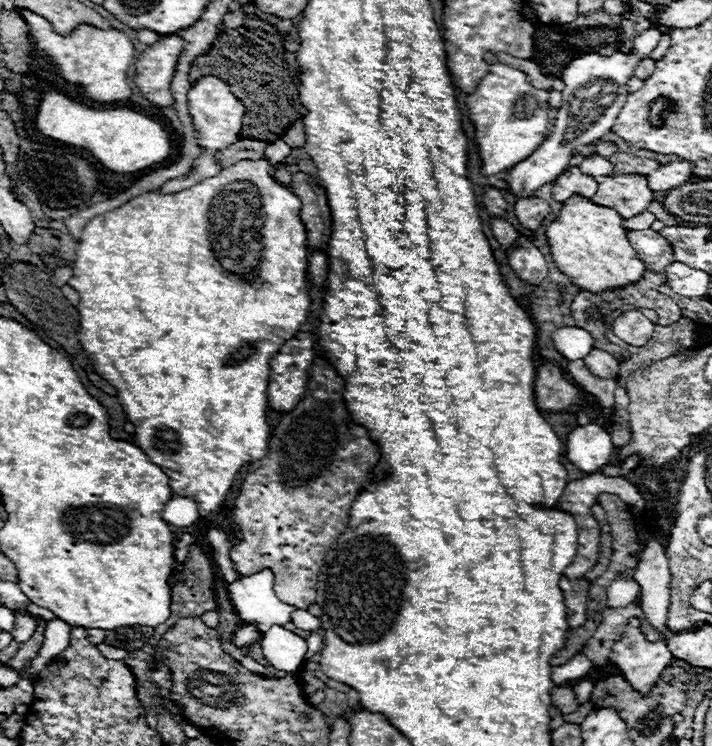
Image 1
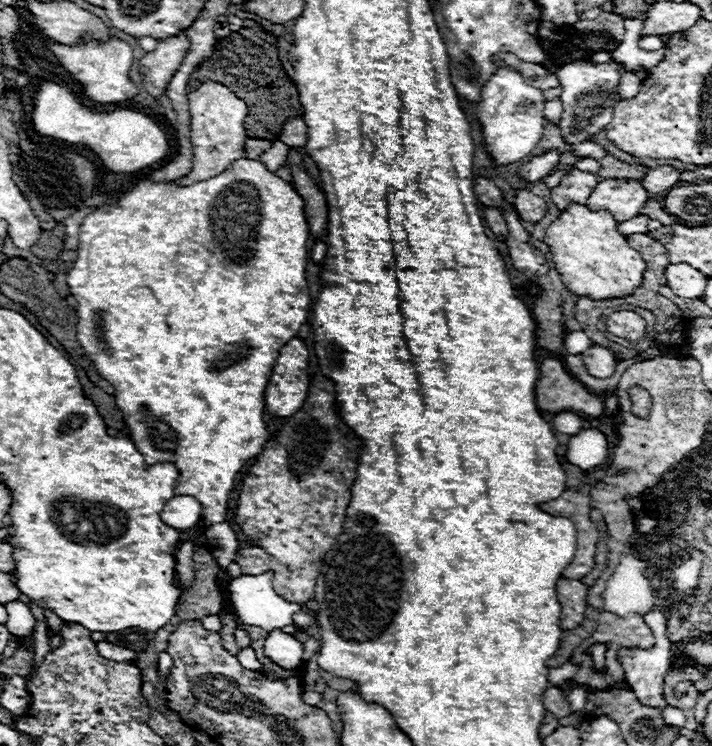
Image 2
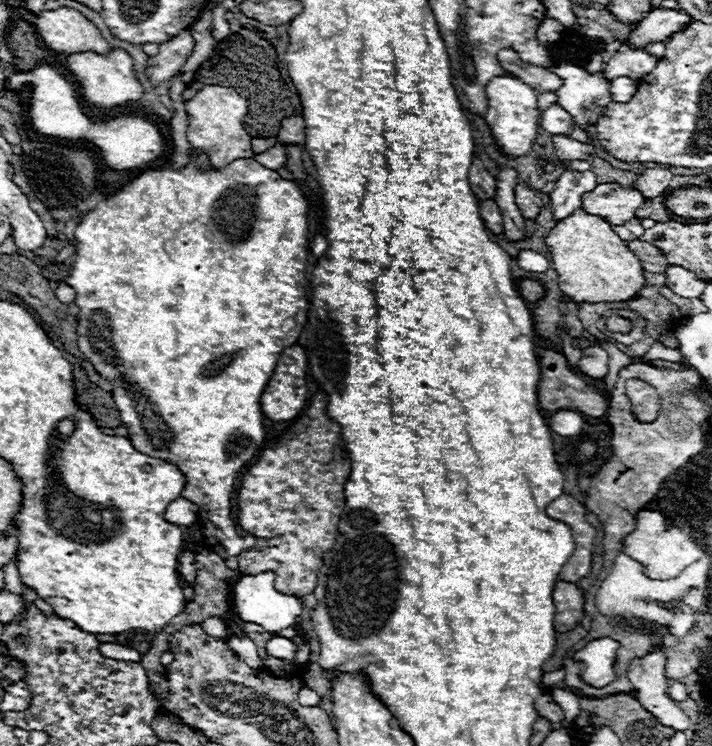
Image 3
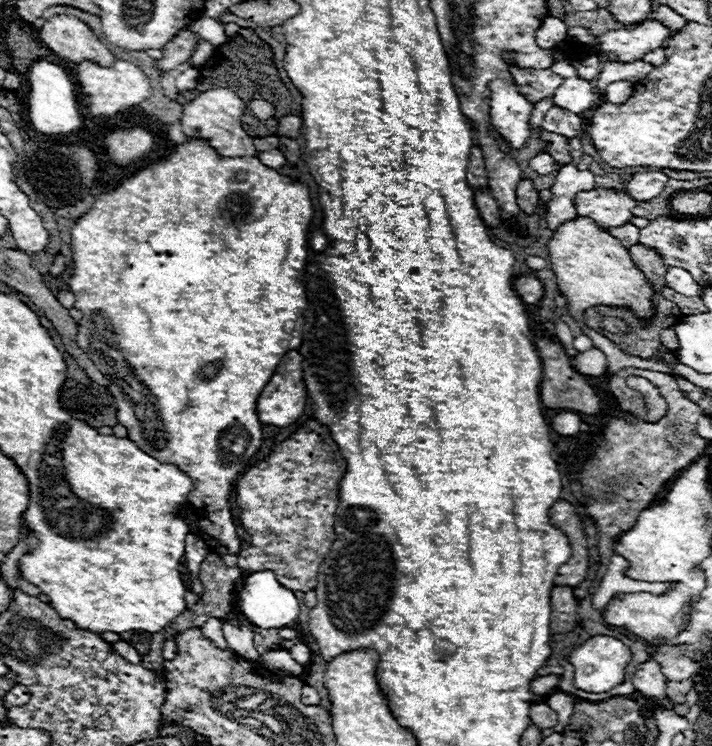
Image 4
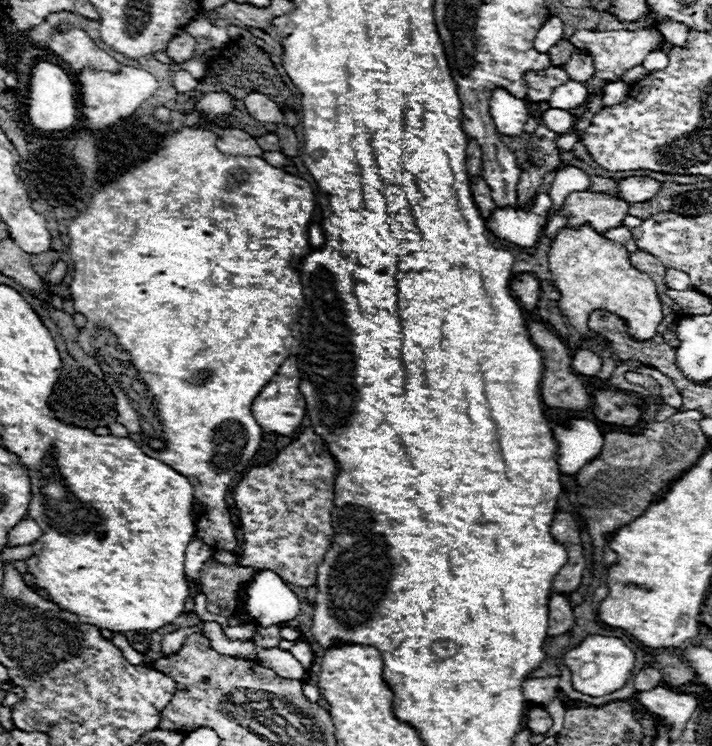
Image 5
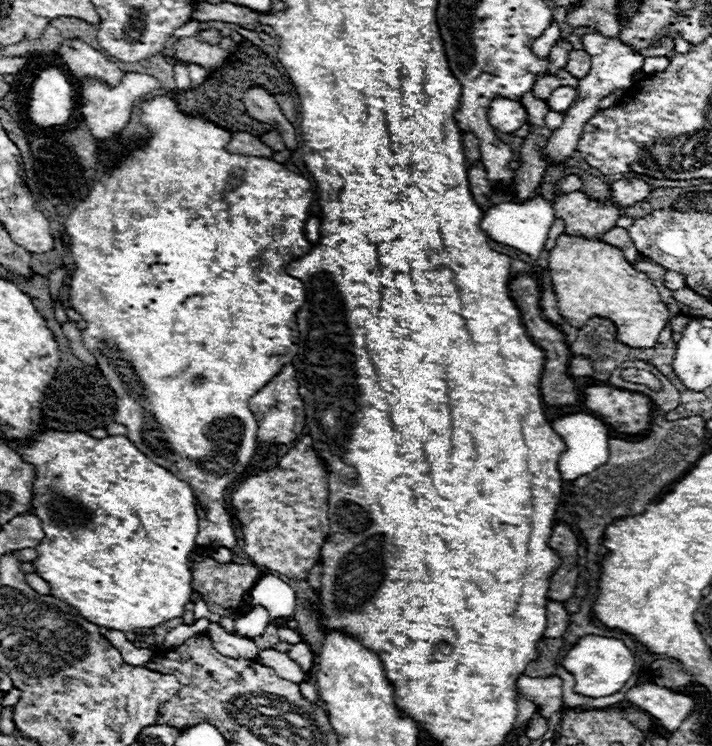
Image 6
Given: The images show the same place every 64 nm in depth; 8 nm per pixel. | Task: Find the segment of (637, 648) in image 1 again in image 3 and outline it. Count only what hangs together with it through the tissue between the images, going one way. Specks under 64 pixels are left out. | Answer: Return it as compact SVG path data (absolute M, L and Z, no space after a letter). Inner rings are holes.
M658 648L642 658L634 658L628 664L626 674L636 692L638 702L648 712L656 714L662 726L670 726L674 730L686 730L688 716L668 698L664 668L666 668L666 654L662 648Z

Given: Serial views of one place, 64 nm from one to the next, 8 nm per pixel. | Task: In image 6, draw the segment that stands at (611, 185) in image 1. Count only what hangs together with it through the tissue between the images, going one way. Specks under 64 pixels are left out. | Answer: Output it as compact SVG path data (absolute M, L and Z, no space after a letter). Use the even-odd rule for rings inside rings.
M570 192L552 200L554 216L566 222L566 234L600 238L616 226L620 204L612 200L594 200L584 192Z

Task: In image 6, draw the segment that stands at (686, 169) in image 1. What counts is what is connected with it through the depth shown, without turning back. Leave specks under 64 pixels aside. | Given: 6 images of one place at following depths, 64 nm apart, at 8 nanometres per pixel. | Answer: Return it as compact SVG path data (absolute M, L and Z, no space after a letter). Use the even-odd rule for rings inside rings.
M628 178L628 180L616 180L612 182L612 200L622 204L624 208L634 206L636 202L644 200L646 196L650 196L652 188L638 178Z

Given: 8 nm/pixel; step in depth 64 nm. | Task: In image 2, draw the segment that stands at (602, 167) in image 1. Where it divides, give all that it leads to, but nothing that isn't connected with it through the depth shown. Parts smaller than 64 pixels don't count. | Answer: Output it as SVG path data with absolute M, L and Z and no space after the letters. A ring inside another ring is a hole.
M582 158L576 162L576 168L582 170L582 172L590 172L590 174L598 174L602 170L600 162L594 160L594 158Z

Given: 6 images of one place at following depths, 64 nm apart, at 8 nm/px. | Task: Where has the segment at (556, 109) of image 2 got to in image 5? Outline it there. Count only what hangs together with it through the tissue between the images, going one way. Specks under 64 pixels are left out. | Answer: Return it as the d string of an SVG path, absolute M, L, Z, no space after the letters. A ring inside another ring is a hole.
M550 108L544 112L542 116L542 122L548 130L552 132L570 132L572 130L572 124L574 124L574 116L568 112L568 110L556 110L556 108Z

